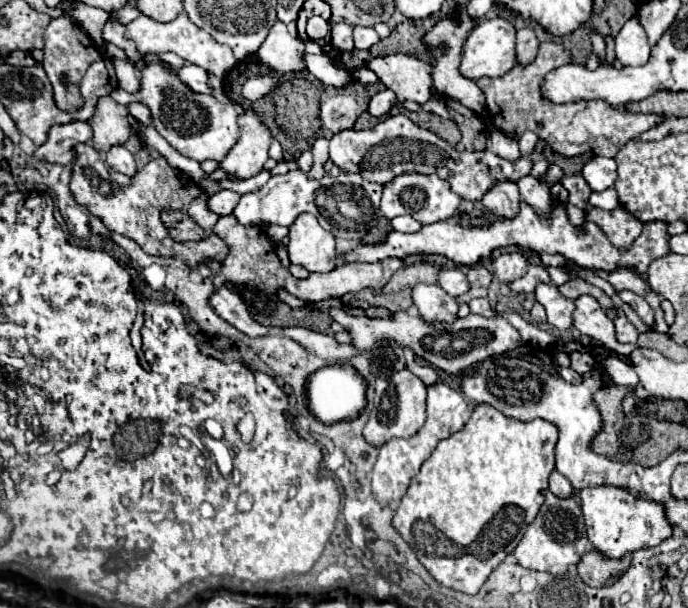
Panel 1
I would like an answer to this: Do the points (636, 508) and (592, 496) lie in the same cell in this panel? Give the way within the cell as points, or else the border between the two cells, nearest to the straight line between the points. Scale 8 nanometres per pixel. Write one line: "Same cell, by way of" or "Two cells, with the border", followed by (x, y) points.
Same cell, by way of (614, 507)

